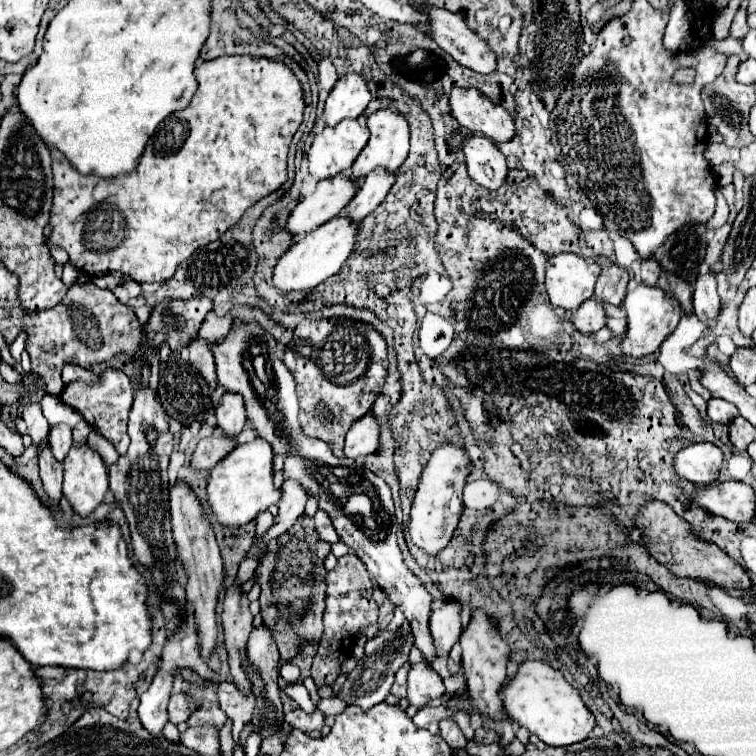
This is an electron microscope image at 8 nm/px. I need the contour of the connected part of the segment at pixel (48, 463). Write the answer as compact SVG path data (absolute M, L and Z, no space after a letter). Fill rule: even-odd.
M48 446L38 454L38 462L40 462L40 478L44 484L44 490L52 506L58 506L62 498L62 468L64 466L58 460L54 460Z

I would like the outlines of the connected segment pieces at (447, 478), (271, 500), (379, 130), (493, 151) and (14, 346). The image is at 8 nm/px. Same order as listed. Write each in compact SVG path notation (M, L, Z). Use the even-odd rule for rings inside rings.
M444 444L434 450L428 466L422 472L422 480L412 502L408 526L410 526L412 542L426 554L438 554L440 550L444 550L452 538L452 532L456 530L456 524L464 510L462 490L466 484L466 476L470 474L468 464L470 464L470 458L462 448Z
M252 440L238 444L226 458L222 458L210 472L206 484L208 506L216 520L226 528L248 524L260 510L278 504L280 492L272 484L272 448L266 440Z
M378 110L366 118L366 126L370 130L370 140L364 146L364 152L358 156L358 160L350 168L350 178L356 184L362 184L362 180L376 168L386 168L388 172L396 172L402 166L402 162L406 160L408 148L410 148L410 142L408 142L410 130L408 130L404 116L400 116L398 112Z
M470 136L462 144L462 152L472 180L490 190L496 190L504 184L506 158L490 138Z
M21 331L18 337L15 339L15 341L9 346L10 347L10 353L12 357L16 360L16 366L15 369L18 371L21 375L23 375L23 369L21 366L21 354L25 350L25 343L27 341L27 334L25 331Z

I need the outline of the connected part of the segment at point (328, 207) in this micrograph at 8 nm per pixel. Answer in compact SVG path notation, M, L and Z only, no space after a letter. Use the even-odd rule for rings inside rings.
M344 174L320 180L316 190L304 196L290 212L286 230L298 238L306 236L308 232L338 216L342 208L354 198L354 194L356 188L354 184L350 184L350 180L346 180Z

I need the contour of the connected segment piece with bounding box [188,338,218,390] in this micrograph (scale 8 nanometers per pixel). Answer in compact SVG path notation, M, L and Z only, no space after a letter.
M200 338L190 342L190 346L188 346L188 360L198 368L202 378L208 382L210 390L216 390L218 388L218 380L216 380L214 356L212 356L212 352L206 348L206 344Z

